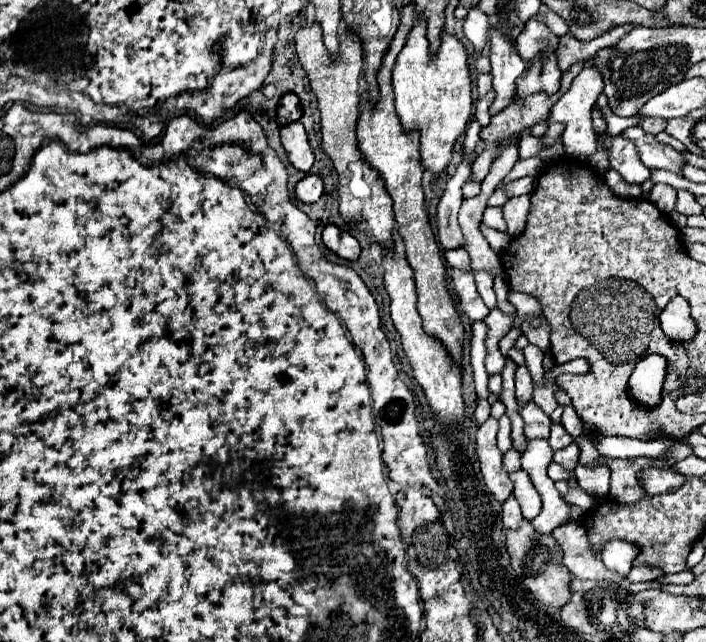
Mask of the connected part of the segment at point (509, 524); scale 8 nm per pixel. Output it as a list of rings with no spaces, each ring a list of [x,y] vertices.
[[[510,496],[506,504],[502,504],[502,520],[504,520],[506,528],[518,528],[522,514],[520,514],[520,506],[514,496]]]

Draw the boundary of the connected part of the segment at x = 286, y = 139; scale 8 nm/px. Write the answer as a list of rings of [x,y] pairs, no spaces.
[[[300,122],[286,124],[280,128],[280,138],[282,138],[282,146],[288,154],[290,164],[300,172],[308,172],[312,168],[314,154],[308,144],[308,134],[304,126]]]

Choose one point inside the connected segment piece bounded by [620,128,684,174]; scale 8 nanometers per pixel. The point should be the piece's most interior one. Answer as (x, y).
(655, 155)

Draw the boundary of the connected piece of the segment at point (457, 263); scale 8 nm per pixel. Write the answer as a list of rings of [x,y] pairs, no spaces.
[[[456,248],[456,250],[448,250],[446,254],[446,262],[452,266],[452,268],[458,268],[458,270],[470,270],[470,256],[464,248]]]

